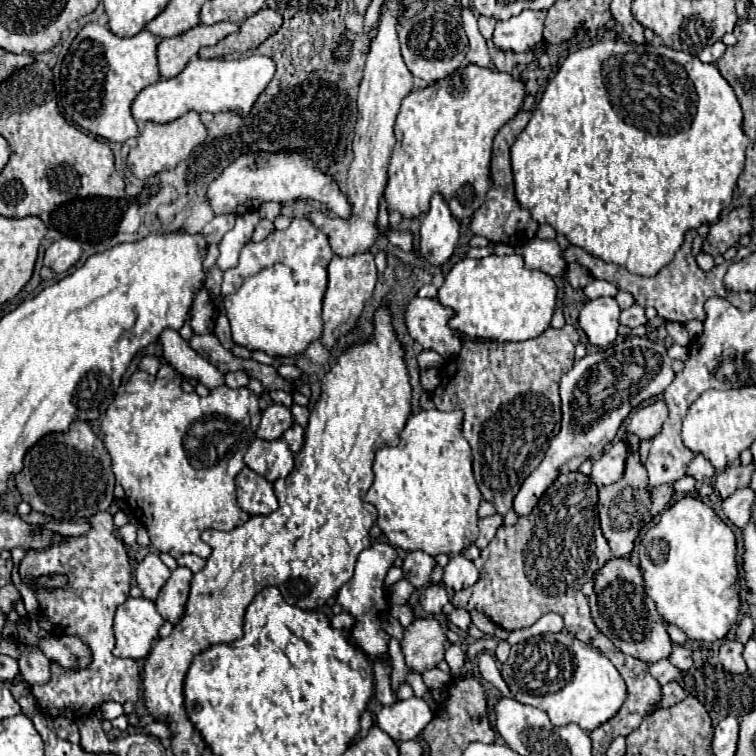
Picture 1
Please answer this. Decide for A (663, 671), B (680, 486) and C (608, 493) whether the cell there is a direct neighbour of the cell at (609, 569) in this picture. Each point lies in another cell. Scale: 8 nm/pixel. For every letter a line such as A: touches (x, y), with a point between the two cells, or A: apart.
A: touches (658, 660)
B: apart
C: touches (621, 557)

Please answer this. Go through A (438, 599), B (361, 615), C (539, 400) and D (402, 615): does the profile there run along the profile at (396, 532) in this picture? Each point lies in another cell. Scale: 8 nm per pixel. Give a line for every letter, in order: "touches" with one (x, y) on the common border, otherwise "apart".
A: apart
B: touches (393, 545)
C: touches (468, 445)
D: apart

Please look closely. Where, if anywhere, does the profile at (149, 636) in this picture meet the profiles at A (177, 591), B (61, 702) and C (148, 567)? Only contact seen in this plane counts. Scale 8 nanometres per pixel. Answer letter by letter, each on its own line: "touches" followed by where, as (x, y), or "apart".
A: touches (158, 611)
B: touches (113, 634)
C: touches (148, 599)

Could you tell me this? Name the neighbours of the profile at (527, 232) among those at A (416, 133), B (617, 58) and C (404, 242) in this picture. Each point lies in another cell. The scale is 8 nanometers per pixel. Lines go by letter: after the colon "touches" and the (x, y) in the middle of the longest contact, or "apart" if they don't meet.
A: touches (490, 162)
B: touches (513, 177)
C: apart

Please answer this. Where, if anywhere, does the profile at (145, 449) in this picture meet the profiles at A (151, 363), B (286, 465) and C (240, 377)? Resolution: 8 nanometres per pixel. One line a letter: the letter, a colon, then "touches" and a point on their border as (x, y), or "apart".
A: touches (150, 373)
B: touches (246, 452)
C: touches (235, 387)

